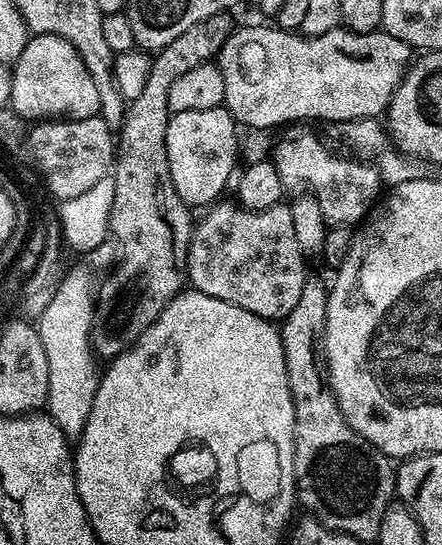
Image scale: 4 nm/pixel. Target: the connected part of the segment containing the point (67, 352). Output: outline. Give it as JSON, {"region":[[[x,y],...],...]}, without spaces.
{"region":[[[76,265],[61,279],[57,289],[51,292],[50,301],[36,323],[48,360],[45,408],[50,419],[56,421],[57,427],[70,439],[82,434],[98,387],[98,371],[94,369],[96,355],[91,341],[95,302],[94,287],[90,285],[87,267]]]}

